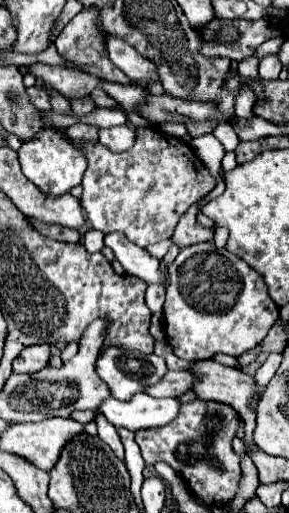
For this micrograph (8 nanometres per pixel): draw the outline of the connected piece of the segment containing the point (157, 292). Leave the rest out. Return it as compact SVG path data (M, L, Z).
M157 284L147 285L145 303L152 313L162 310L165 301L165 287Z

